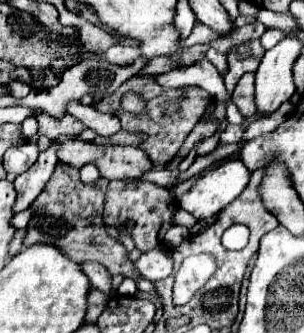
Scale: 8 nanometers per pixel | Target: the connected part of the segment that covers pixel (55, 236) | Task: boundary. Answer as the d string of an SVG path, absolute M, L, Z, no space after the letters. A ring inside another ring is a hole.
M58 163L58 171L54 171L54 175L50 177L50 183L46 183L42 195L38 195L38 199L32 203L34 215L28 223L28 233L26 233L24 245L28 247L32 243L54 243L54 245L62 247L78 263L98 261L112 275L120 273L124 277L132 277L138 285L138 291L150 293L162 303L162 297L158 295L158 291L154 287L154 281L142 279L138 269L134 267L134 263L128 259L128 253L124 251L124 247L106 233L104 221L102 221L106 187L108 187L106 179L100 179L94 185L84 185L80 181L80 175L78 175L76 167Z

